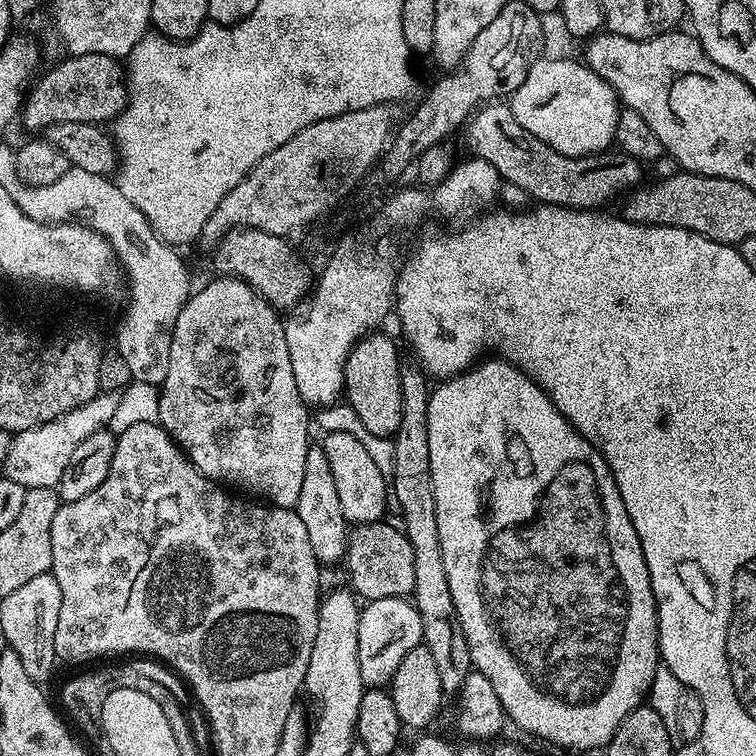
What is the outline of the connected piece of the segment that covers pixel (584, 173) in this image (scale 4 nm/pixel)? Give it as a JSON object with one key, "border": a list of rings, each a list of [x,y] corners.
{"border":[[[504,102],[485,103],[471,117],[467,128],[468,140],[476,151],[473,153],[479,159],[490,162],[505,185],[521,188],[526,195],[533,196],[533,201],[541,204],[596,210],[615,196],[631,193],[644,176],[640,169],[643,168],[641,161],[619,150],[605,150],[594,156],[558,154],[558,150],[546,146],[542,138],[534,138],[530,130],[521,126],[511,107]]]}

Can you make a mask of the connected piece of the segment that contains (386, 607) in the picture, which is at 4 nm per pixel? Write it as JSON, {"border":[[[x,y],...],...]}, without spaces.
{"border":[[[399,596],[398,598],[378,598],[367,601],[361,607],[360,621],[358,622],[358,670],[362,674],[362,682],[368,688],[384,688],[391,685],[394,678],[394,670],[398,670],[398,665],[402,658],[410,650],[414,650],[423,641],[422,618],[418,618],[418,610],[411,599]]]}

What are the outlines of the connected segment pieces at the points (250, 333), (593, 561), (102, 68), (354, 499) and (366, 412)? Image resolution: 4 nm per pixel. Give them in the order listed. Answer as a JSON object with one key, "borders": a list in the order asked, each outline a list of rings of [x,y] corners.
{"borders":[[[[223,274],[215,277],[217,280],[209,282],[205,288],[197,287],[189,298],[178,320],[174,324],[173,341],[170,342],[170,366],[163,384],[159,385],[160,405],[158,406],[158,421],[161,428],[166,429],[168,435],[176,441],[185,456],[203,476],[223,482],[225,485],[241,484],[244,488],[252,488],[251,495],[263,498],[267,503],[277,508],[295,509],[298,493],[302,490],[302,473],[306,466],[306,454],[310,447],[308,441],[308,424],[310,428],[310,408],[298,394],[298,386],[294,386],[294,370],[290,366],[290,354],[282,350],[282,319],[281,313],[262,298],[245,280],[236,276]]],[[[488,358],[483,362],[477,363],[462,372],[458,376],[445,379],[441,388],[433,387],[428,398],[428,433],[430,434],[430,474],[432,475],[432,485],[434,486],[434,506],[438,510],[438,542],[442,546],[442,562],[446,562],[446,574],[450,582],[450,598],[454,598],[456,607],[456,617],[462,626],[462,634],[466,638],[466,646],[470,646],[470,658],[472,667],[475,671],[481,672],[494,686],[494,694],[498,694],[498,702],[502,702],[504,715],[509,721],[512,720],[524,732],[529,732],[532,736],[537,736],[540,740],[549,740],[552,744],[557,744],[560,748],[577,748],[580,752],[588,752],[591,748],[603,749],[618,730],[618,726],[635,708],[641,707],[645,703],[646,697],[651,690],[654,682],[655,670],[662,663],[660,658],[660,635],[656,629],[656,599],[654,590],[650,582],[650,574],[646,566],[646,558],[642,554],[642,546],[638,534],[634,530],[634,522],[630,522],[630,514],[626,514],[626,506],[622,502],[622,494],[618,494],[616,479],[612,477],[612,472],[608,468],[608,463],[604,461],[604,455],[598,448],[595,448],[585,440],[584,435],[567,420],[554,406],[552,399],[535,384],[527,374],[519,368],[509,364],[503,358]]],[[[82,54],[69,55],[67,59],[54,65],[40,81],[37,79],[31,85],[22,104],[22,120],[24,116],[26,127],[47,130],[58,122],[86,122],[104,126],[115,121],[124,109],[128,102],[126,72],[117,57]]],[[[329,432],[323,437],[322,447],[326,462],[334,474],[334,486],[338,490],[338,502],[342,502],[342,514],[353,525],[368,524],[371,520],[381,519],[384,507],[390,504],[390,484],[382,478],[378,465],[370,459],[366,446],[354,438],[354,434]]],[[[369,334],[364,339],[359,340],[350,350],[344,367],[343,395],[346,397],[347,404],[354,410],[354,414],[358,414],[362,426],[366,426],[366,430],[370,430],[370,434],[391,438],[398,430],[398,422],[402,422],[402,386],[400,385],[402,356],[401,353],[396,353],[396,344],[390,337],[380,335]]]]}

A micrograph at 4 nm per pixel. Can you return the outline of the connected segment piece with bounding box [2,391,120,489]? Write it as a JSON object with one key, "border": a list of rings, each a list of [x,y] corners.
{"border":[[[99,391],[81,408],[75,408],[50,422],[39,424],[37,428],[15,433],[10,442],[10,450],[2,461],[3,475],[26,489],[56,488],[74,450],[78,450],[78,446],[81,442],[86,442],[90,434],[111,425],[114,410],[118,410],[119,401],[120,393]]]}

